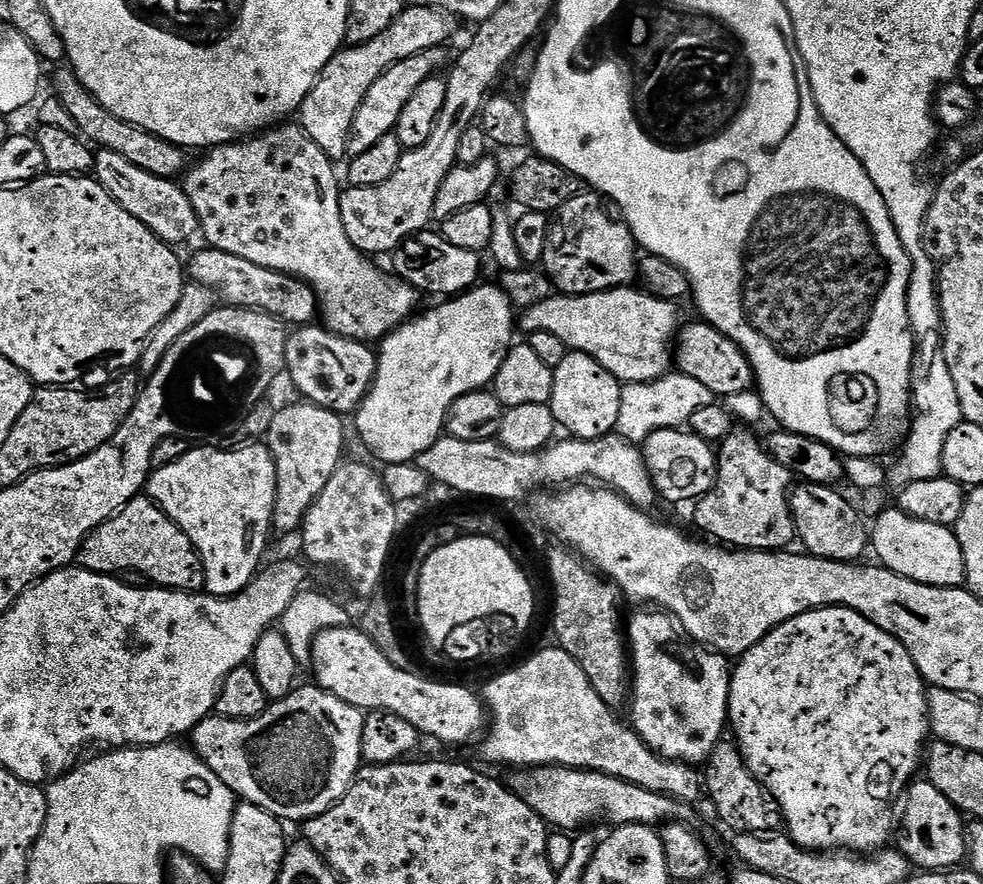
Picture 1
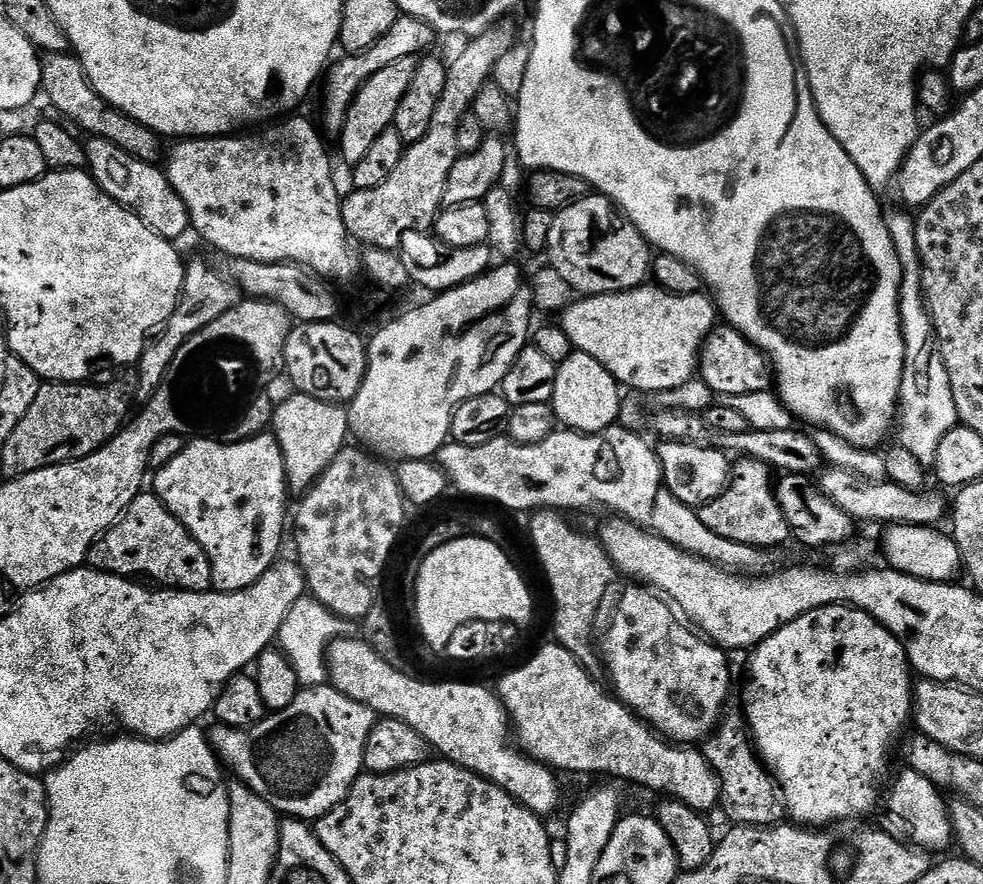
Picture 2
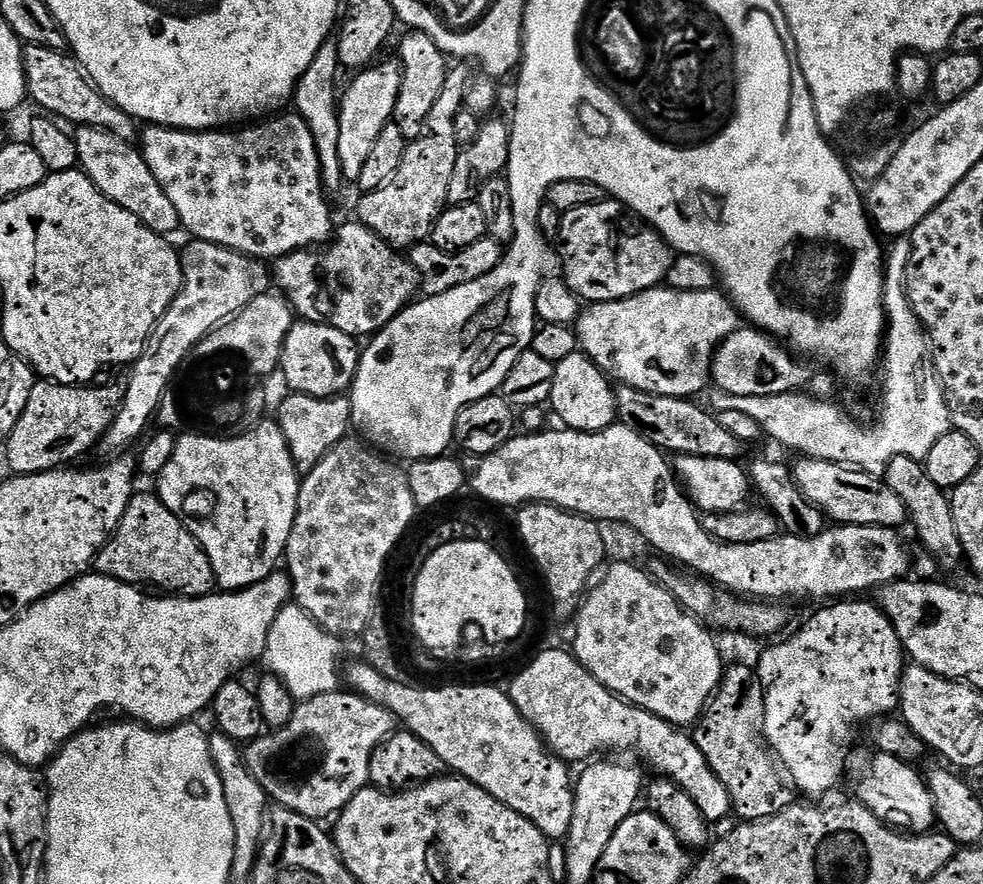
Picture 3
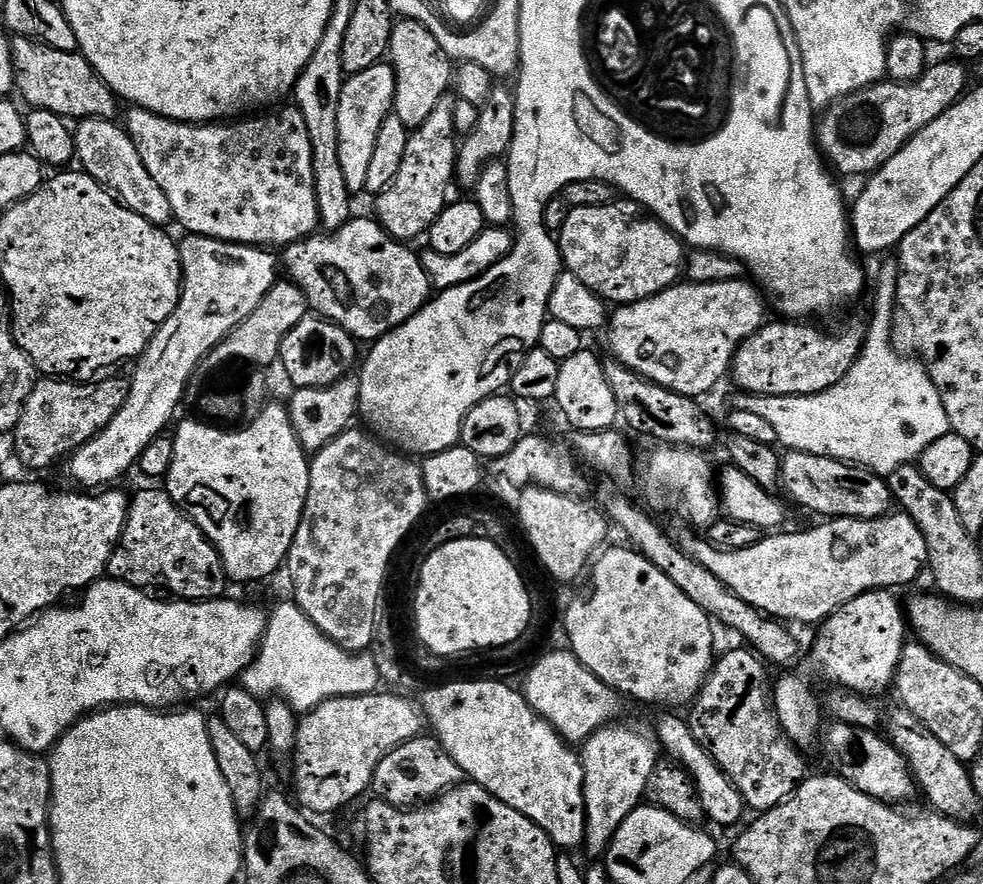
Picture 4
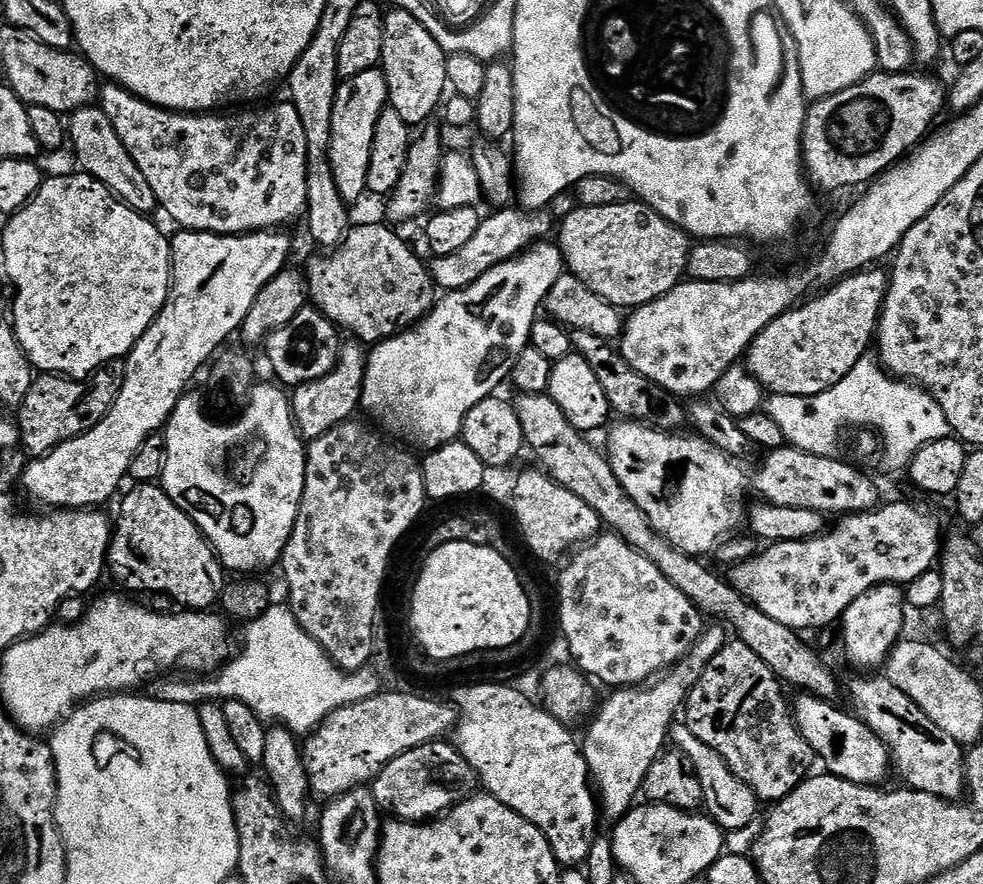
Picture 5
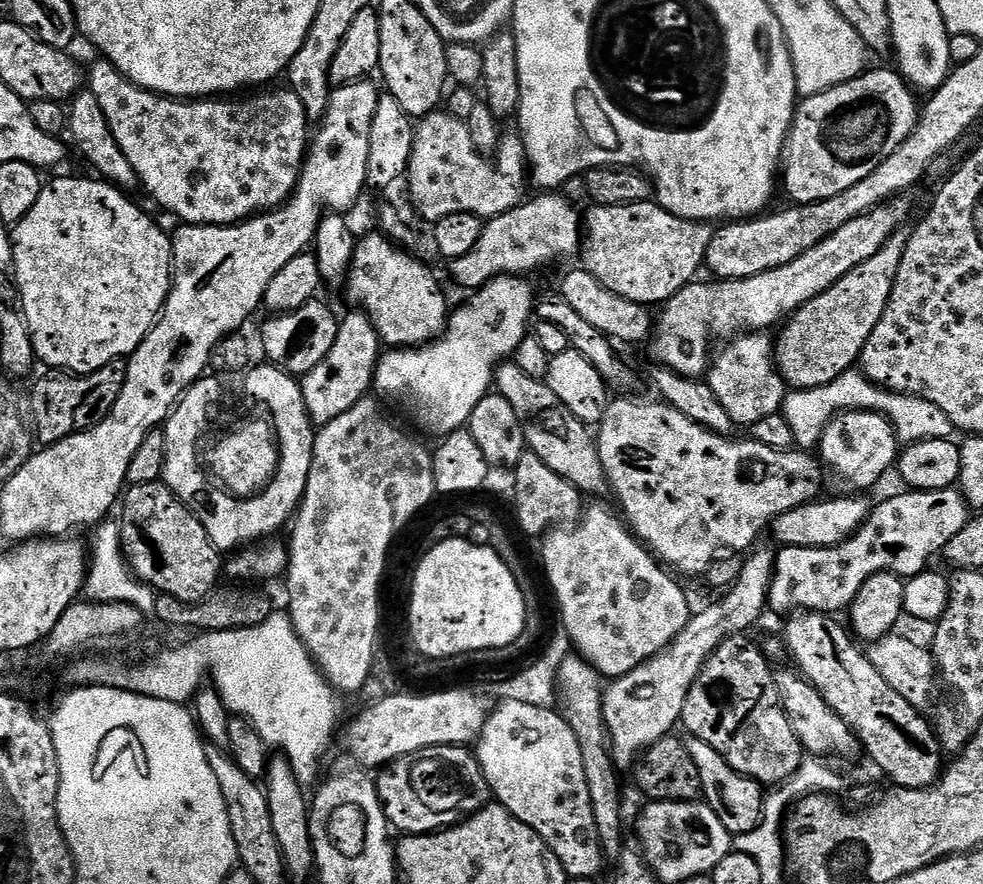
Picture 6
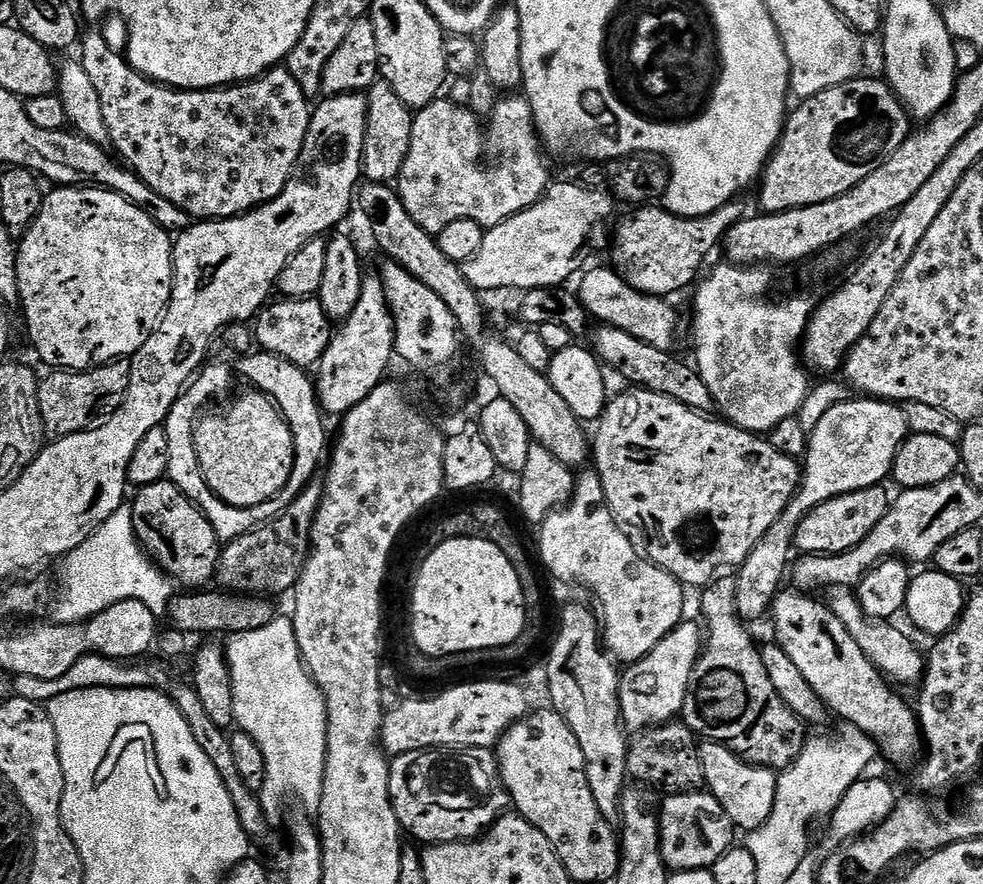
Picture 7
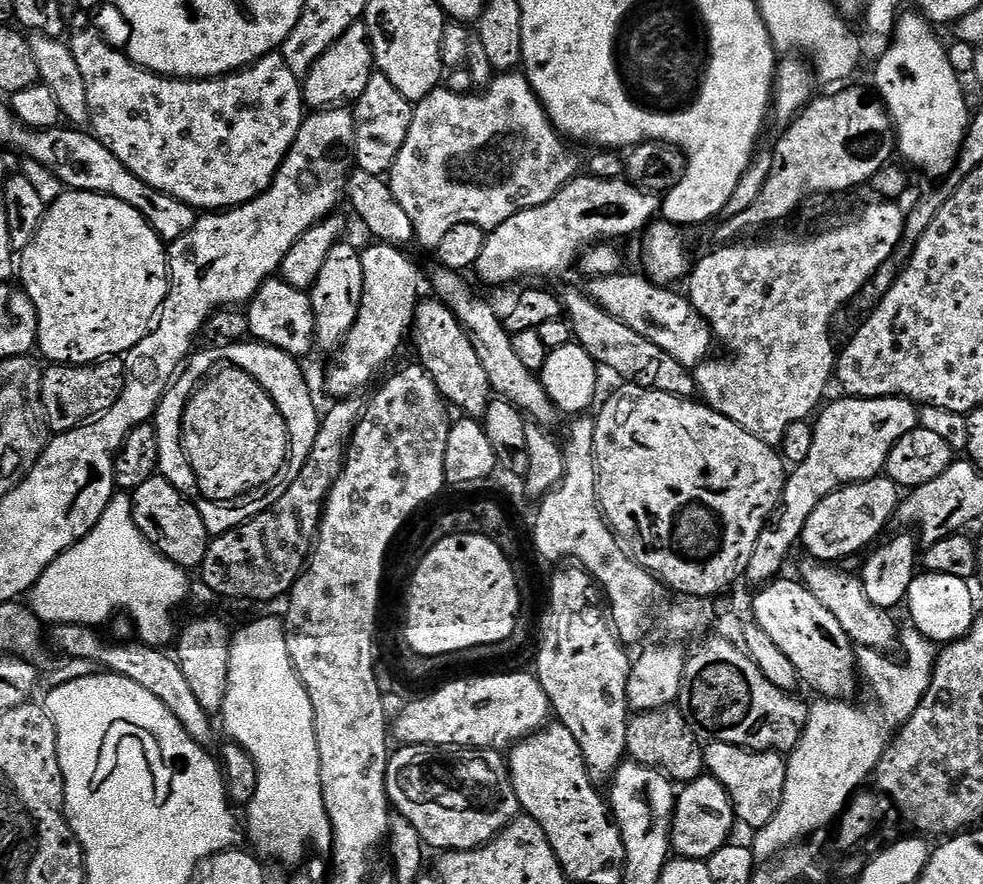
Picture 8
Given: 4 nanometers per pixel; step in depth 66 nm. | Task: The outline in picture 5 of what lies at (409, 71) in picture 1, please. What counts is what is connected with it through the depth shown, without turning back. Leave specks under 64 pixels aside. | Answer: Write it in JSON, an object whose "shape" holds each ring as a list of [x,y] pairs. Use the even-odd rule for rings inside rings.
{"shape":[[[379,67],[366,70],[362,74],[354,74],[354,78],[343,81],[336,89],[336,101],[334,102],[334,122],[332,123],[332,129],[330,130],[330,166],[332,167],[332,173],[334,174],[334,182],[338,182],[338,190],[345,204],[352,206],[355,205],[355,200],[360,200],[363,196],[366,196],[368,192],[368,183],[366,182],[366,174],[370,170],[370,150],[374,146],[374,130],[378,127],[378,118],[384,112],[384,109],[389,107],[388,103],[388,87],[386,86],[386,78],[383,71]]]}

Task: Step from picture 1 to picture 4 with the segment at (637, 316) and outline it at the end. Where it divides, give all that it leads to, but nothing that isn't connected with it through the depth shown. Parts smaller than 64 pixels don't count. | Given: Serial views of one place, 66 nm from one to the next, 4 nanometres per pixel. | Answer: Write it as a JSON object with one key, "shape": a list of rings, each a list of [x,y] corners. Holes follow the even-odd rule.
{"shape":[[[744,278],[709,284],[677,282],[645,300],[619,305],[611,313],[606,325],[611,355],[655,384],[666,386],[683,396],[704,398],[723,376],[729,375],[740,344],[765,325],[764,304],[765,297]]]}

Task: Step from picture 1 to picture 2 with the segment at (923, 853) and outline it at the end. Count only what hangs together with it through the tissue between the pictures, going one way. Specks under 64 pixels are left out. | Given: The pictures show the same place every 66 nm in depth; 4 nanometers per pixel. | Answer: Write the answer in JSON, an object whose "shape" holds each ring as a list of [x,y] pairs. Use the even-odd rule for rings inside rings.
{"shape":[[[904,770],[904,773],[893,782],[888,801],[885,804],[883,801],[882,811],[879,813],[879,827],[890,833],[895,840],[902,840],[917,850],[929,854],[942,851],[948,843],[953,843],[954,833],[952,820],[948,816],[948,804],[940,796],[943,796],[941,789],[930,783],[922,774]]]}

